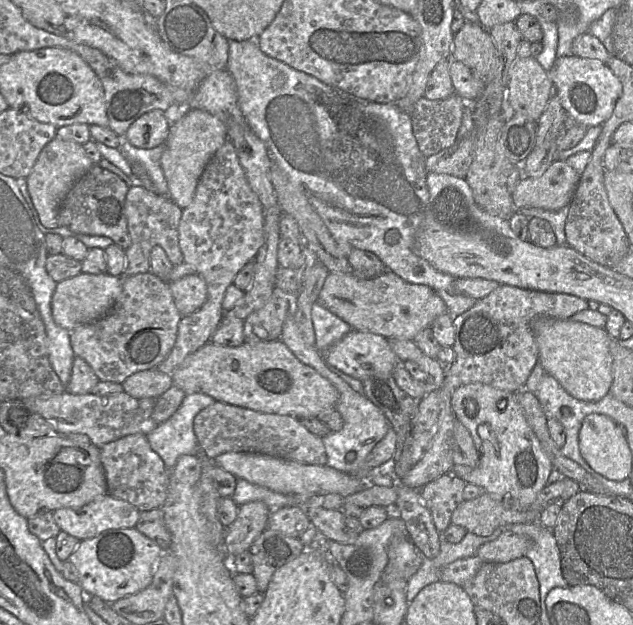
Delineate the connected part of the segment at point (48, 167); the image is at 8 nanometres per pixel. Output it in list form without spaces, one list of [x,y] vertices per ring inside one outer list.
[[[54,137],[38,155],[38,158],[27,176],[27,186],[39,218],[47,228],[59,226],[58,213],[62,200],[94,163],[86,154],[83,146],[71,140]]]

